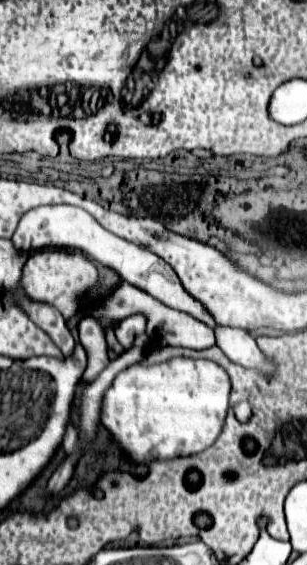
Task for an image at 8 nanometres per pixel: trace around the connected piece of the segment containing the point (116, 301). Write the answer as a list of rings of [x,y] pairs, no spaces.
[[[121,281],[107,297],[103,297],[97,303],[91,303],[84,295],[80,301],[80,309],[85,309],[86,314],[95,317],[103,329],[107,331],[113,323],[129,317],[129,315],[143,315],[147,319],[147,335],[151,339],[151,343],[155,343],[157,347],[189,347],[189,349],[207,349],[211,345],[215,345],[215,335],[209,327],[203,327],[203,323],[199,323],[195,317],[175,311],[171,307],[165,307],[161,301],[157,301],[155,297],[151,297],[149,293],[129,285],[127,281]]]

